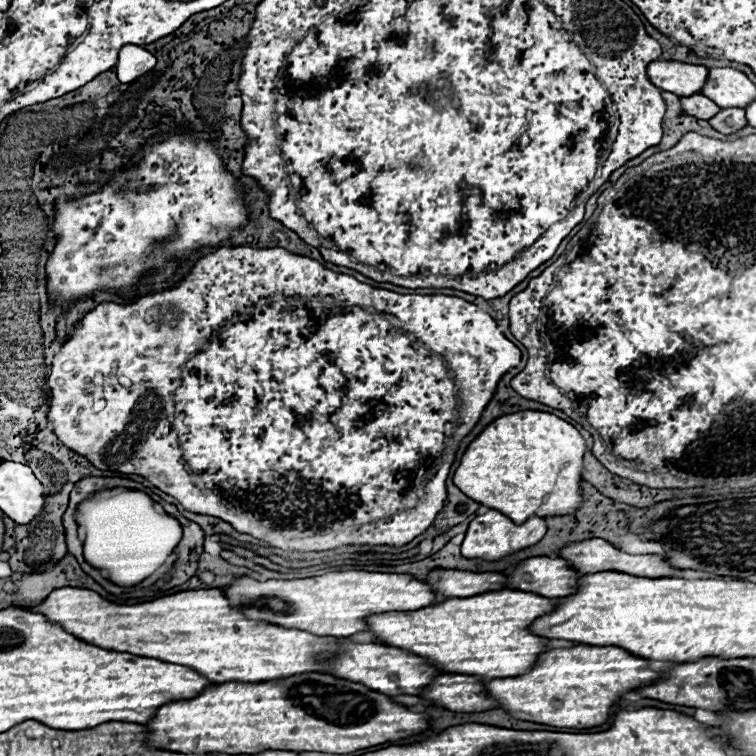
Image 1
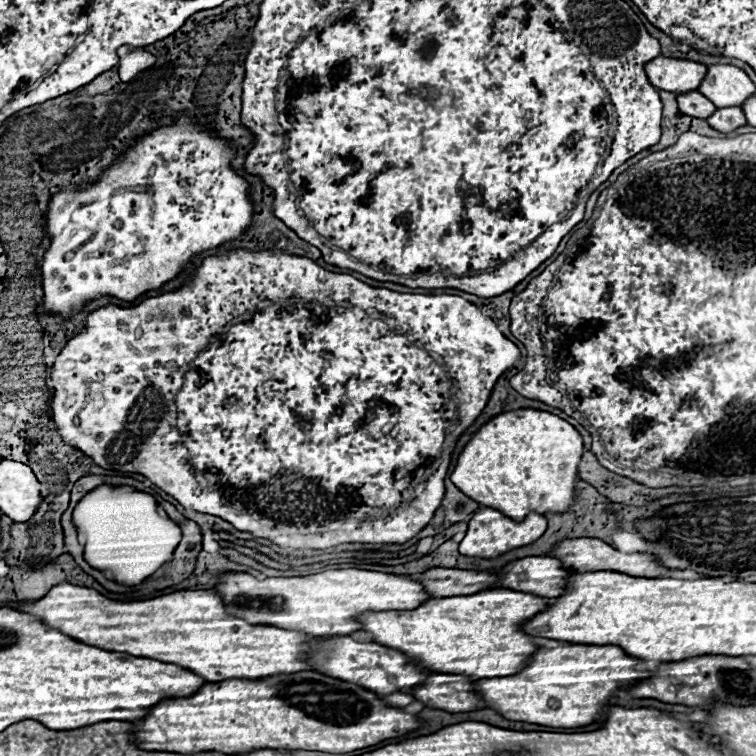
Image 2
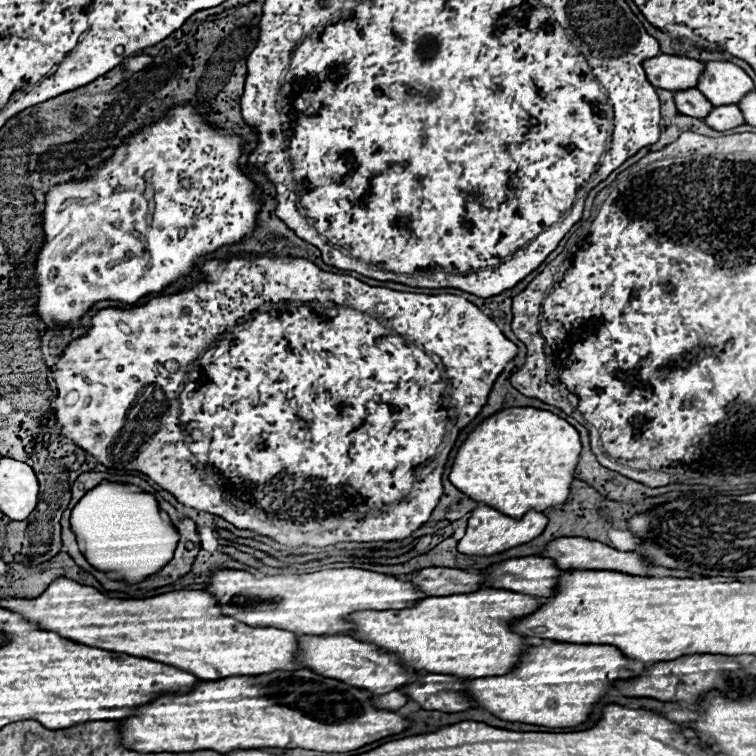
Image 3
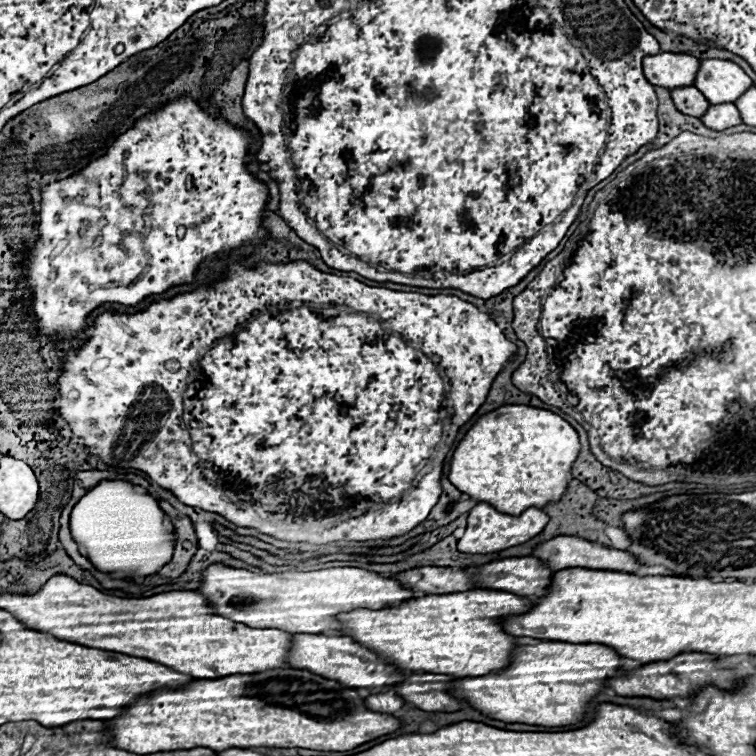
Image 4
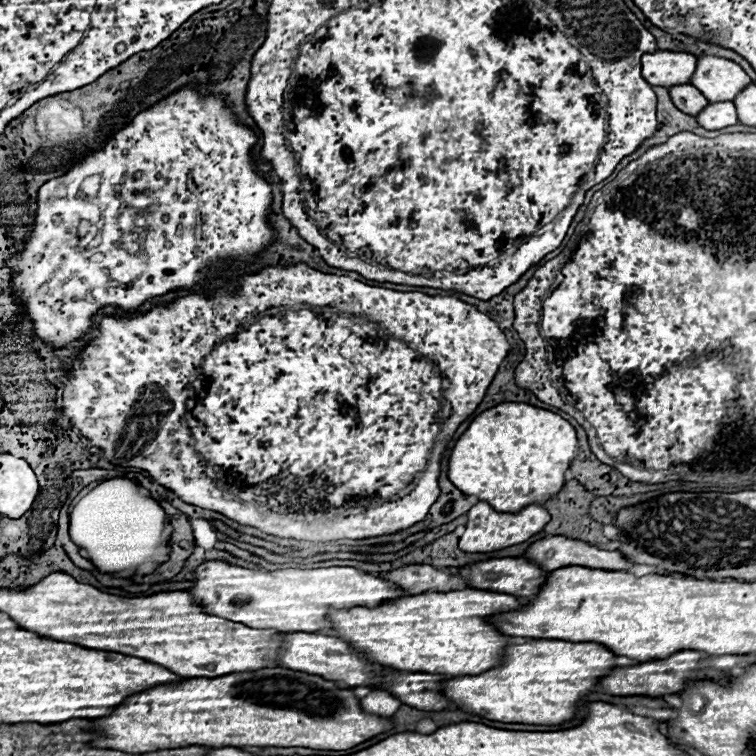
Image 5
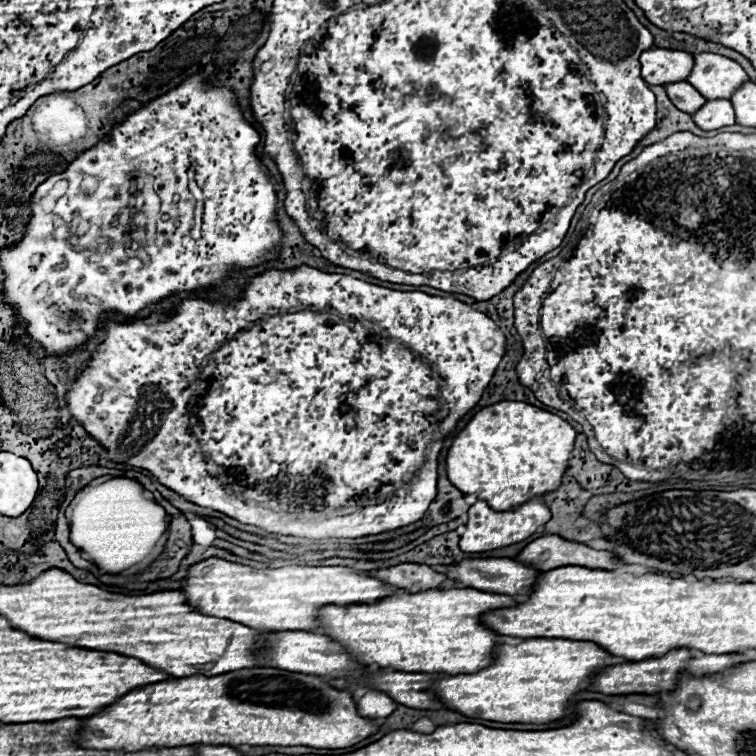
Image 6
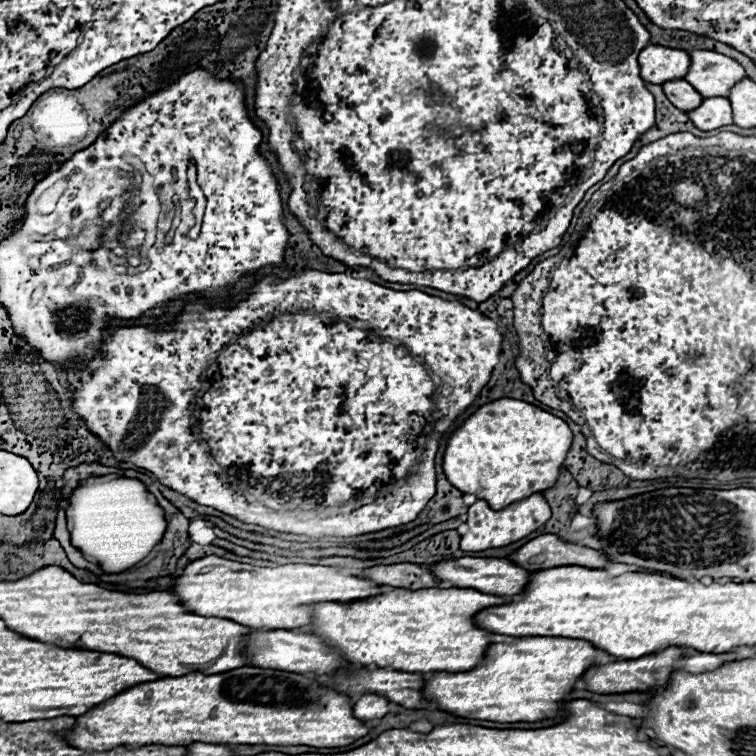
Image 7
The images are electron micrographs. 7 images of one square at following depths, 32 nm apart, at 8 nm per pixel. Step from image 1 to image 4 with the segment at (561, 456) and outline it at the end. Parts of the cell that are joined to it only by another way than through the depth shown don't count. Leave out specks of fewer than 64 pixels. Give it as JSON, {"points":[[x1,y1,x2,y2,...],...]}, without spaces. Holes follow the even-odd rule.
{"points":[[508,404,480,416,472,424,472,428,464,434,454,450,448,478,460,492,474,496,478,502,486,502,502,514,518,516,524,512,524,508,544,508,548,502,560,500,560,496,566,492,568,472,572,470,576,452,580,452,578,434,564,418,550,410,540,410,524,404]]}

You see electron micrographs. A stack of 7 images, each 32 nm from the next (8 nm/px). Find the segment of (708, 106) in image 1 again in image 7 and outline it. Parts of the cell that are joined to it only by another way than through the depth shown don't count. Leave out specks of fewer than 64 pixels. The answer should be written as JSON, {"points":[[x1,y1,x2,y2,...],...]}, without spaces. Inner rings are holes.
{"points":[[670,80,670,82,664,82,662,88,666,92,666,98,684,112,696,108,696,104,700,104,702,100,702,96,686,80]]}

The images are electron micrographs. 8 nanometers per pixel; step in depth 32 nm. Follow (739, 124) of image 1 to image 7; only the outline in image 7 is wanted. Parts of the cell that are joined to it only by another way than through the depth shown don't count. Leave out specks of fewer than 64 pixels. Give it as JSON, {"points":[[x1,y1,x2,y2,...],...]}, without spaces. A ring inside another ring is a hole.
{"points":[[722,96,714,98,704,98,702,104,694,110,688,110,686,116,692,120,692,124,700,130,716,130,732,122,732,108,730,102]]}

